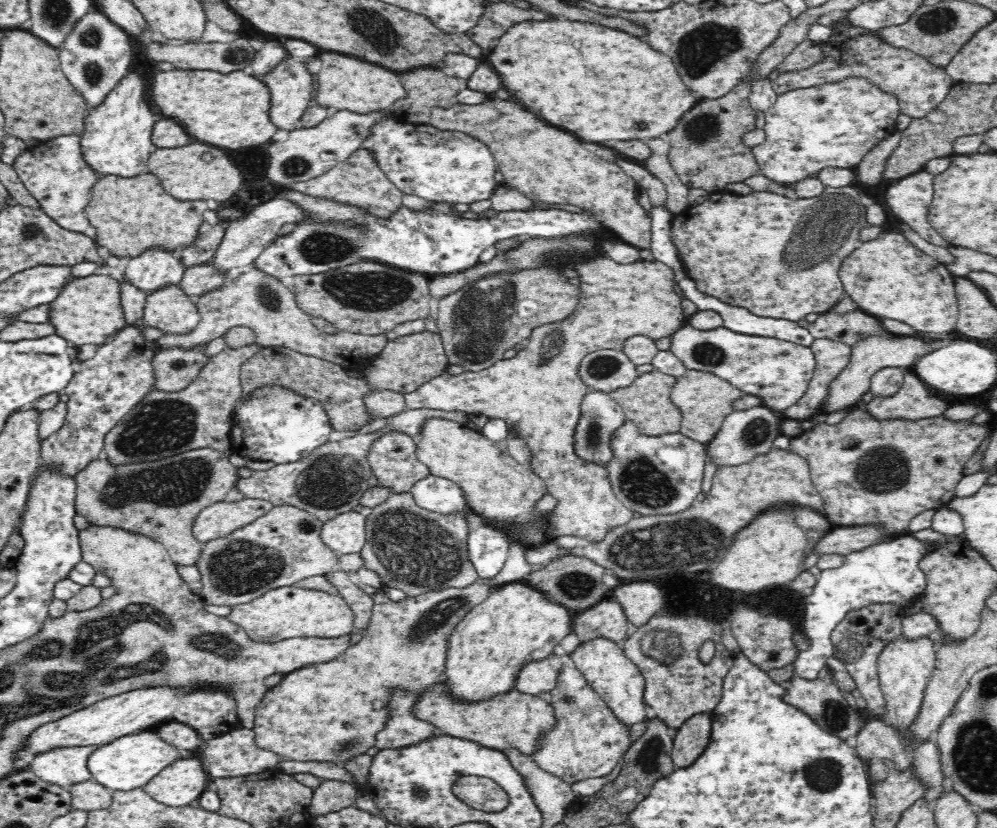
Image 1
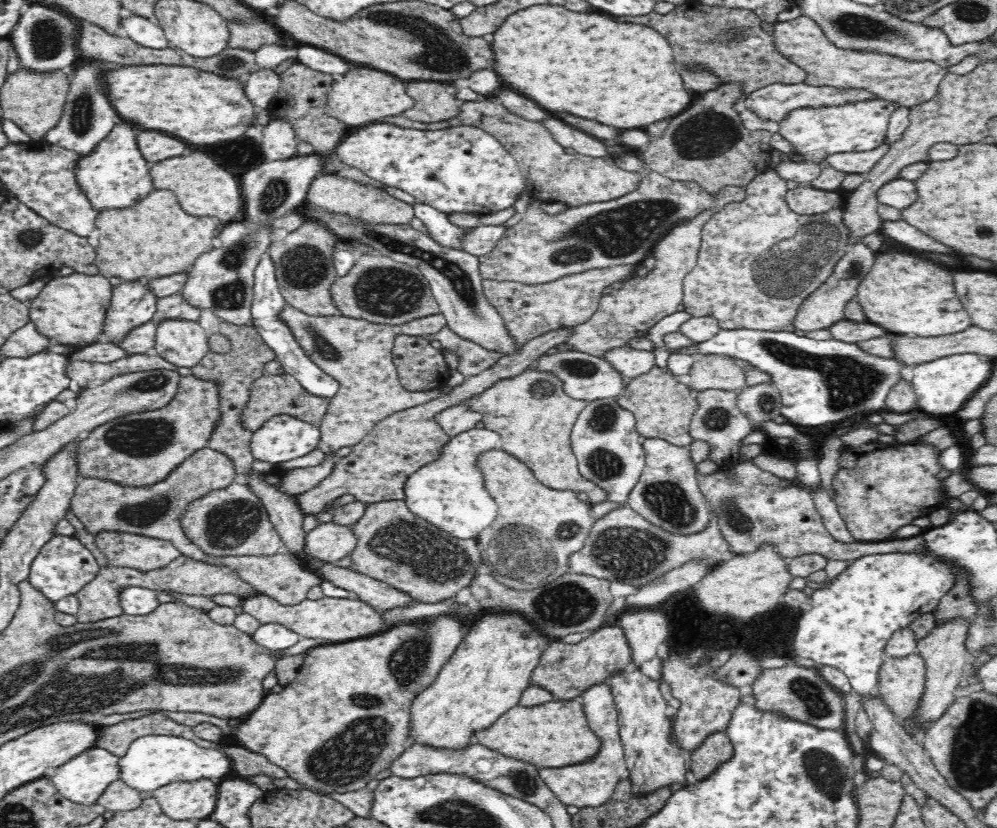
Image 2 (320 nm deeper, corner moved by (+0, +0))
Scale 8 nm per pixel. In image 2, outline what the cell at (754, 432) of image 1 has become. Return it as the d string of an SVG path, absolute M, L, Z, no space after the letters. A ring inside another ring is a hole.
M771 382L746 386L736 394L738 409L752 423L772 422L781 414L783 402L780 391Z

